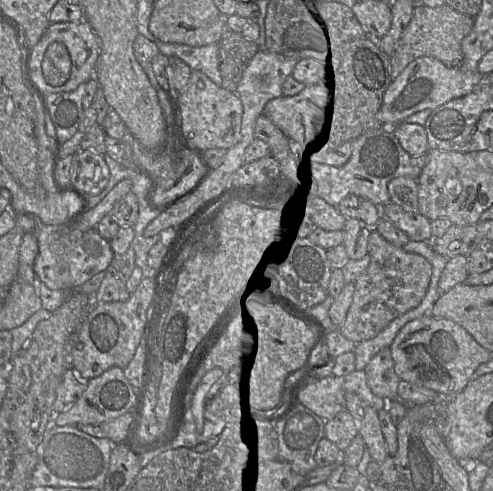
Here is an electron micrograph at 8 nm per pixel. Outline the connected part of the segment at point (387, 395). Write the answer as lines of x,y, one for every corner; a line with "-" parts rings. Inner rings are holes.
389,347
381,349
364,369
367,383
372,392
386,401
398,399
398,384
401,379
394,369
394,361

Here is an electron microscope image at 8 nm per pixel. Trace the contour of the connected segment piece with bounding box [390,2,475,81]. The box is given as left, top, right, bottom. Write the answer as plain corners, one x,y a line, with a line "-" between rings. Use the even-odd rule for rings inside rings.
417,2
411,21
390,57
392,81
408,64
420,57
432,57
448,67
459,67
463,60
462,41
471,32
474,24
475,17
462,14
447,4
432,8

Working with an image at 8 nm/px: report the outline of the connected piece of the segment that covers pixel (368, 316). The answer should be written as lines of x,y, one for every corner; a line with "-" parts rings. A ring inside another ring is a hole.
372,230
370,234
368,254
371,257
370,264
355,281
352,304
347,312
344,323
338,327
343,336
355,343
375,338
394,319
416,308
427,293
433,270
431,263
426,258
416,253
407,252
402,247
391,244
376,230

